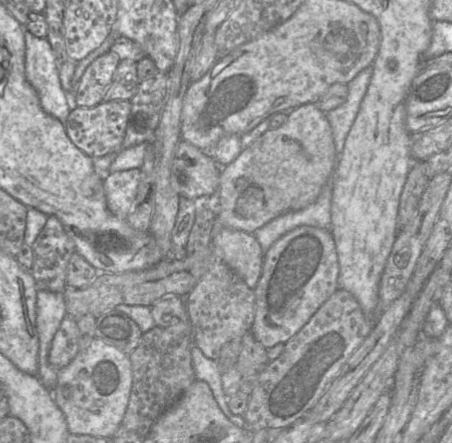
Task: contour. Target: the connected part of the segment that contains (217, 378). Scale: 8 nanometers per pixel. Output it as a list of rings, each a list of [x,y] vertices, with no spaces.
[[[194,345],[191,348],[192,364],[194,374],[197,380],[206,382],[220,407],[223,414],[230,422],[237,427],[245,426],[244,419],[241,415],[234,415],[228,407],[228,398],[222,389],[221,370],[217,364],[217,360],[206,357],[200,349]]]

